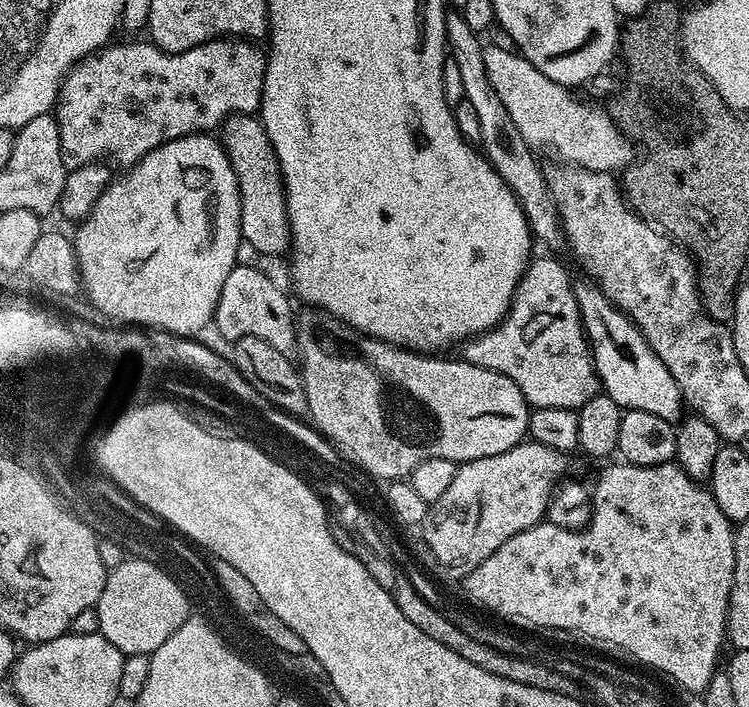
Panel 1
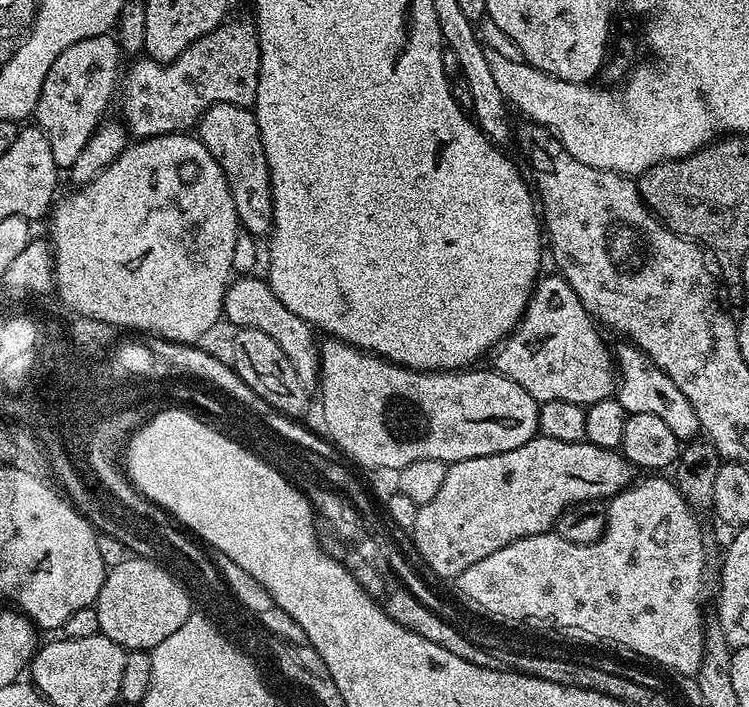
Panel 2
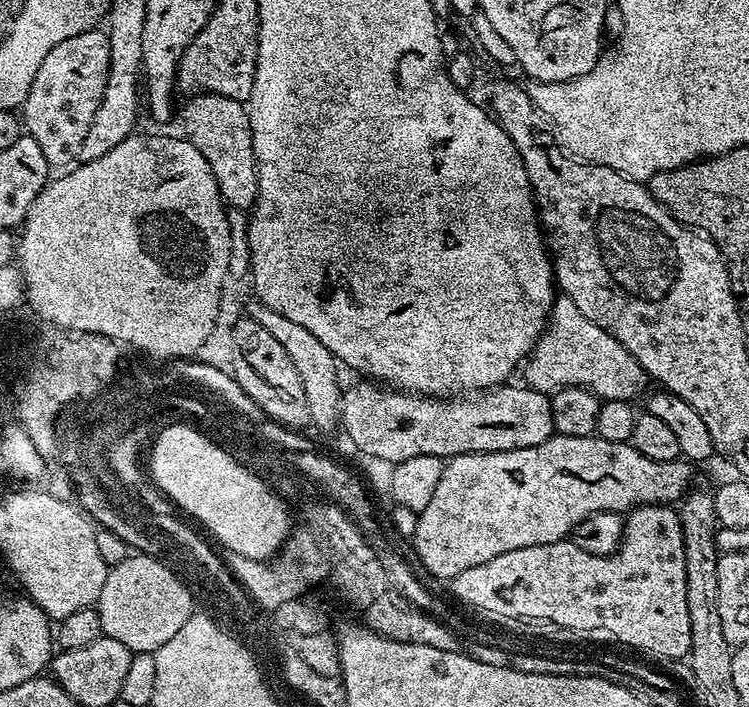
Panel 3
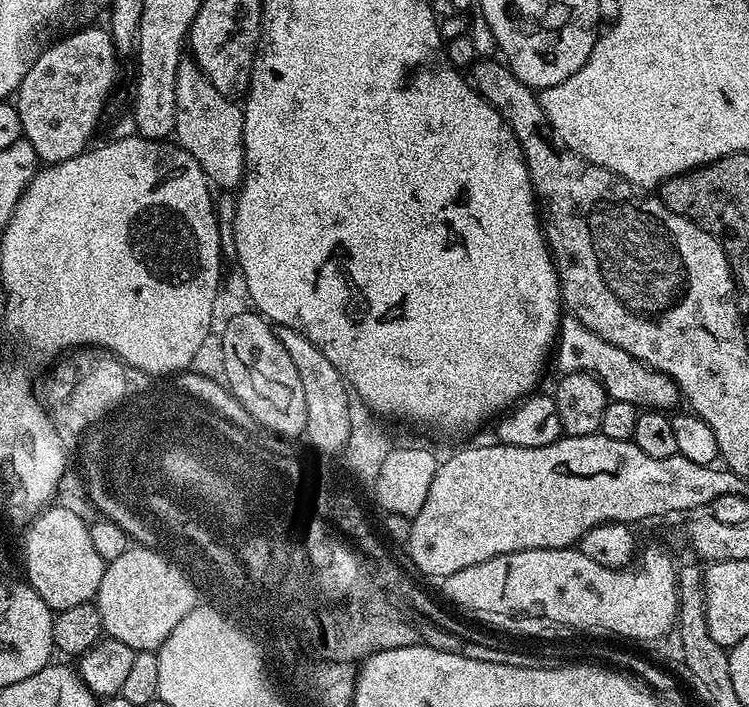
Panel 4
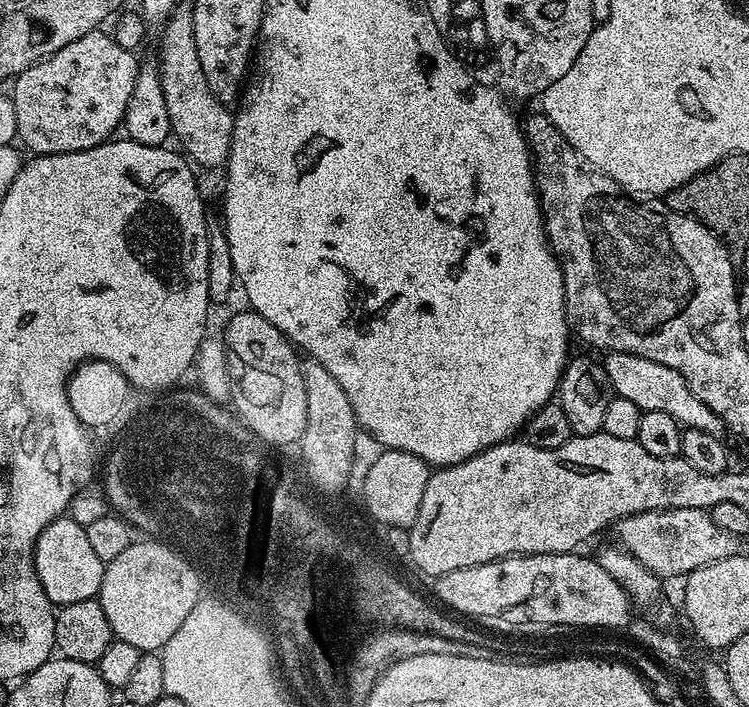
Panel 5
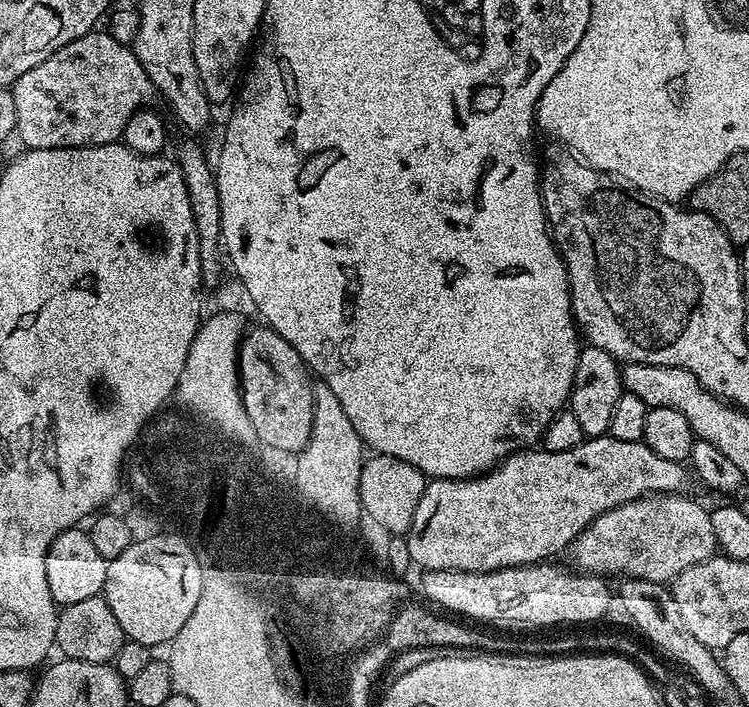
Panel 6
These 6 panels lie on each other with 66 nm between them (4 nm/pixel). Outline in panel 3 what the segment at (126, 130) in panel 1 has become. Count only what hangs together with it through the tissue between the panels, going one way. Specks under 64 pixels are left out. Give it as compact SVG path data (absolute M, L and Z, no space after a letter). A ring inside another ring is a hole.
M104 30L74 34L74 38L58 42L42 58L42 66L38 66L22 105L22 128L38 142L49 166L71 165L76 160L78 150L82 150L82 138L86 138L86 130L94 122L94 110L102 102L109 66L110 42Z

